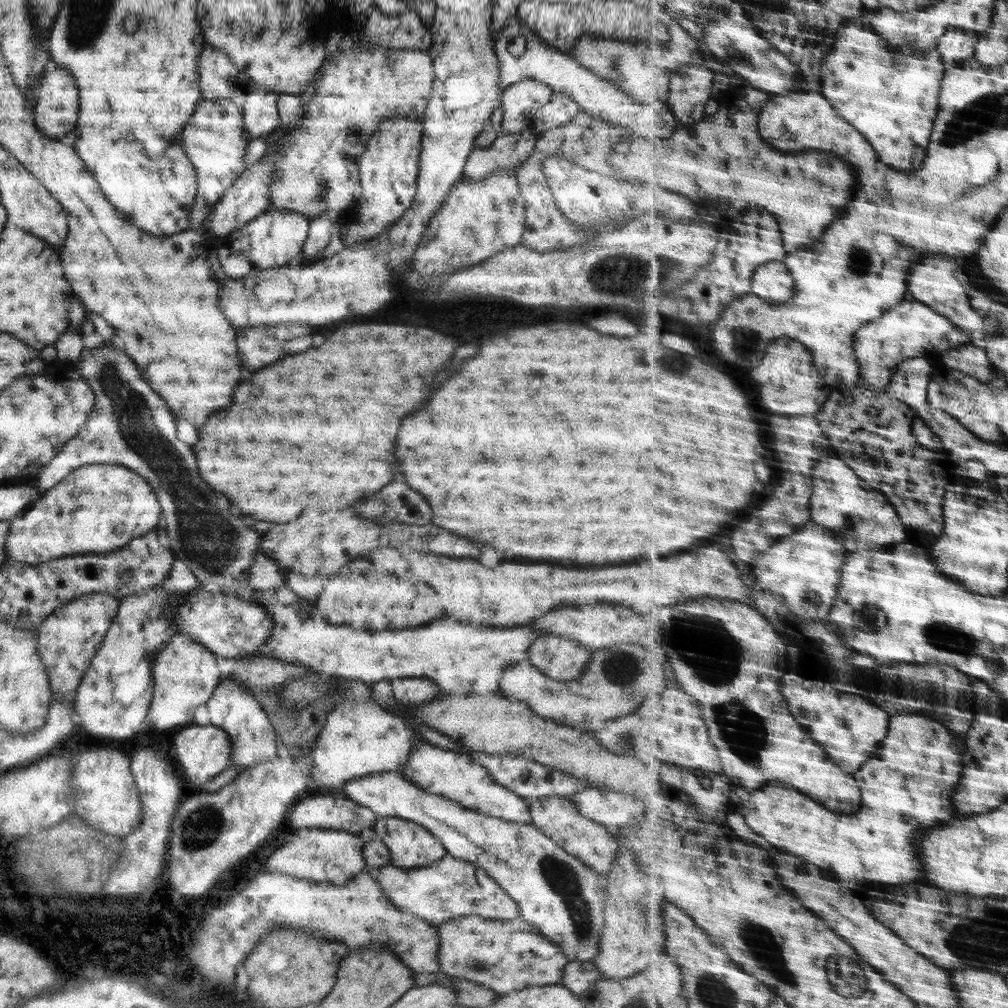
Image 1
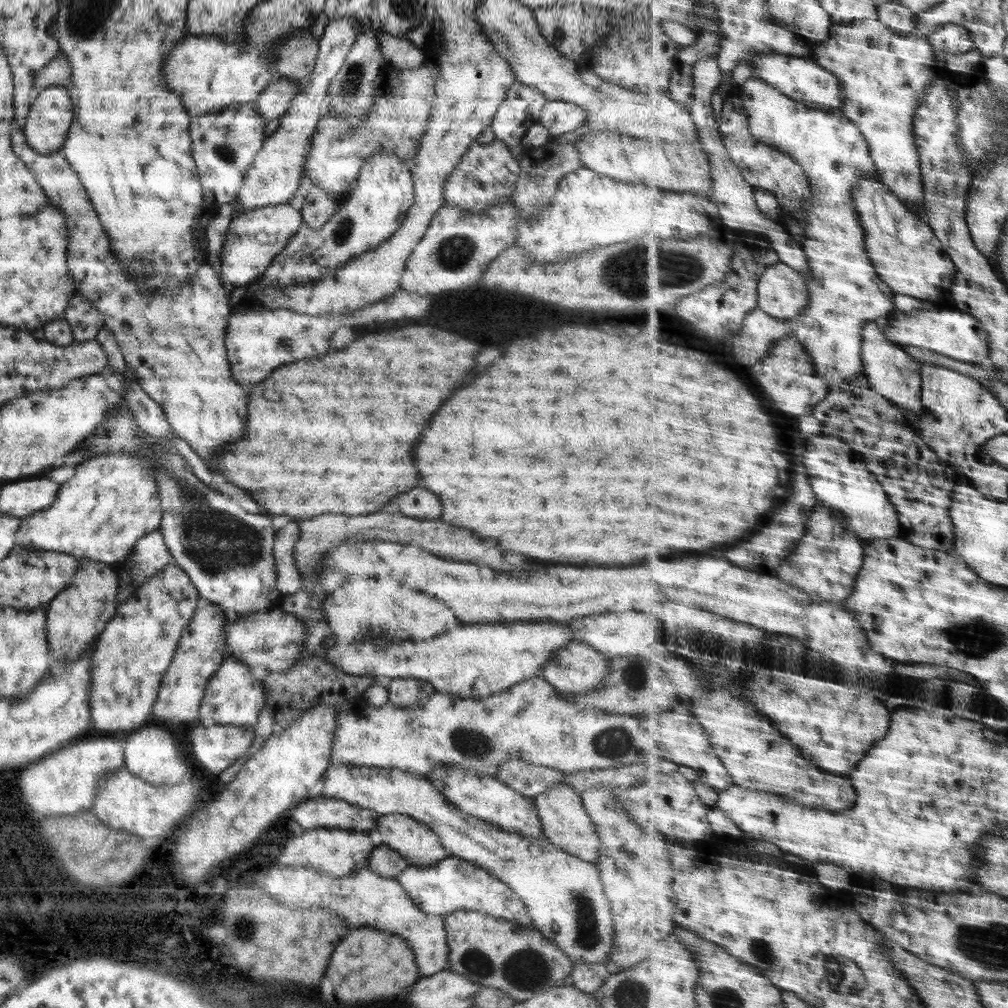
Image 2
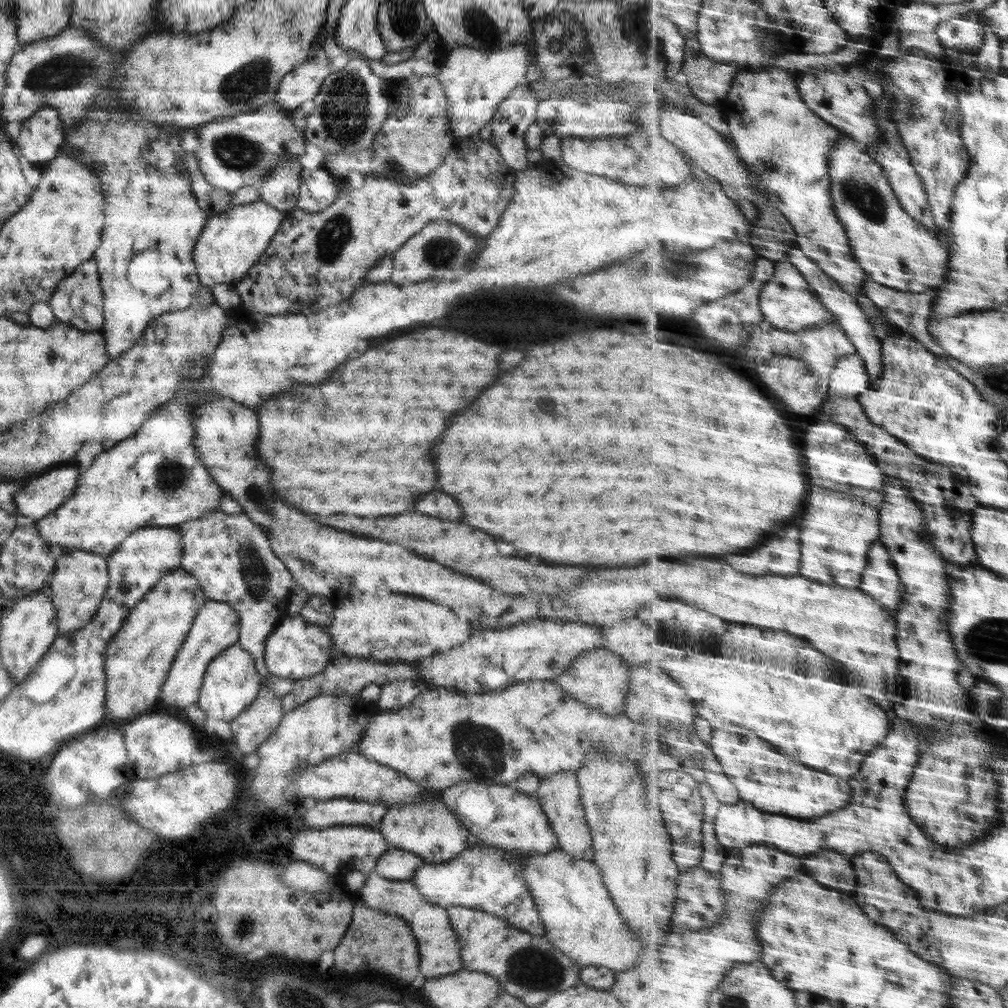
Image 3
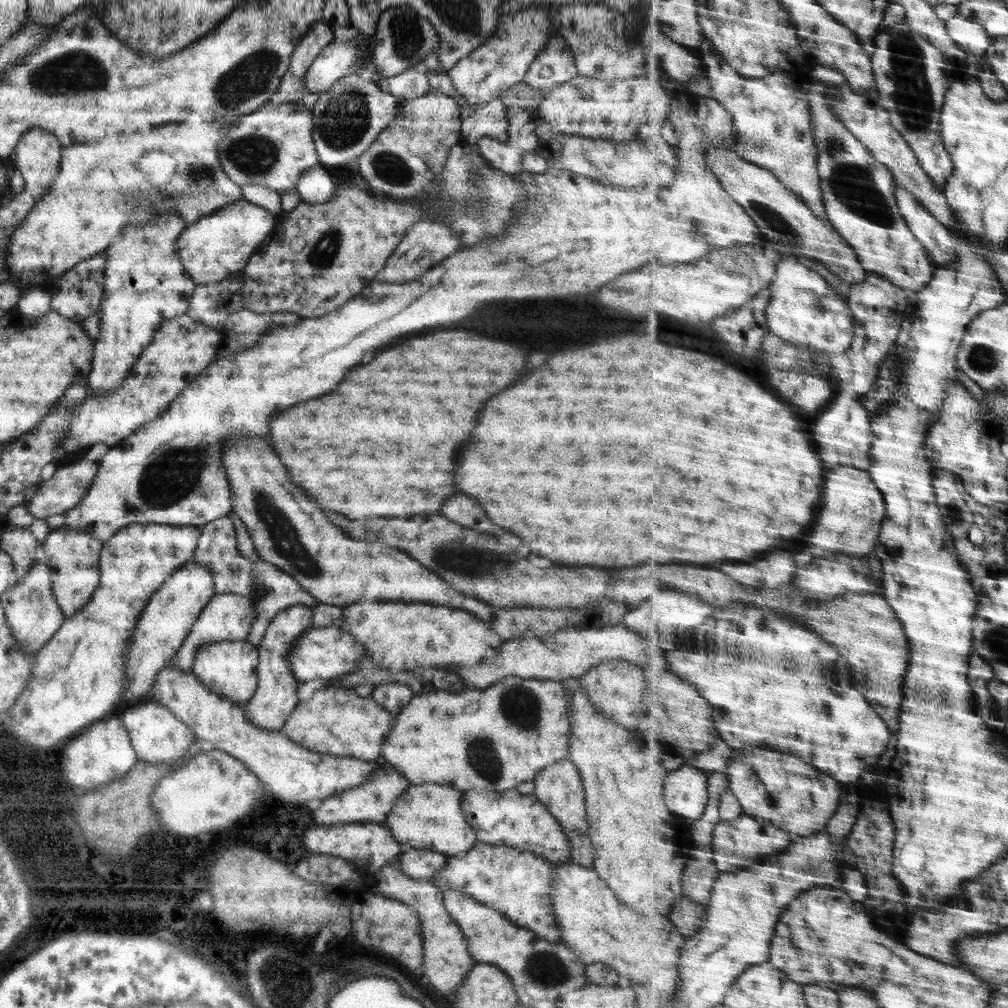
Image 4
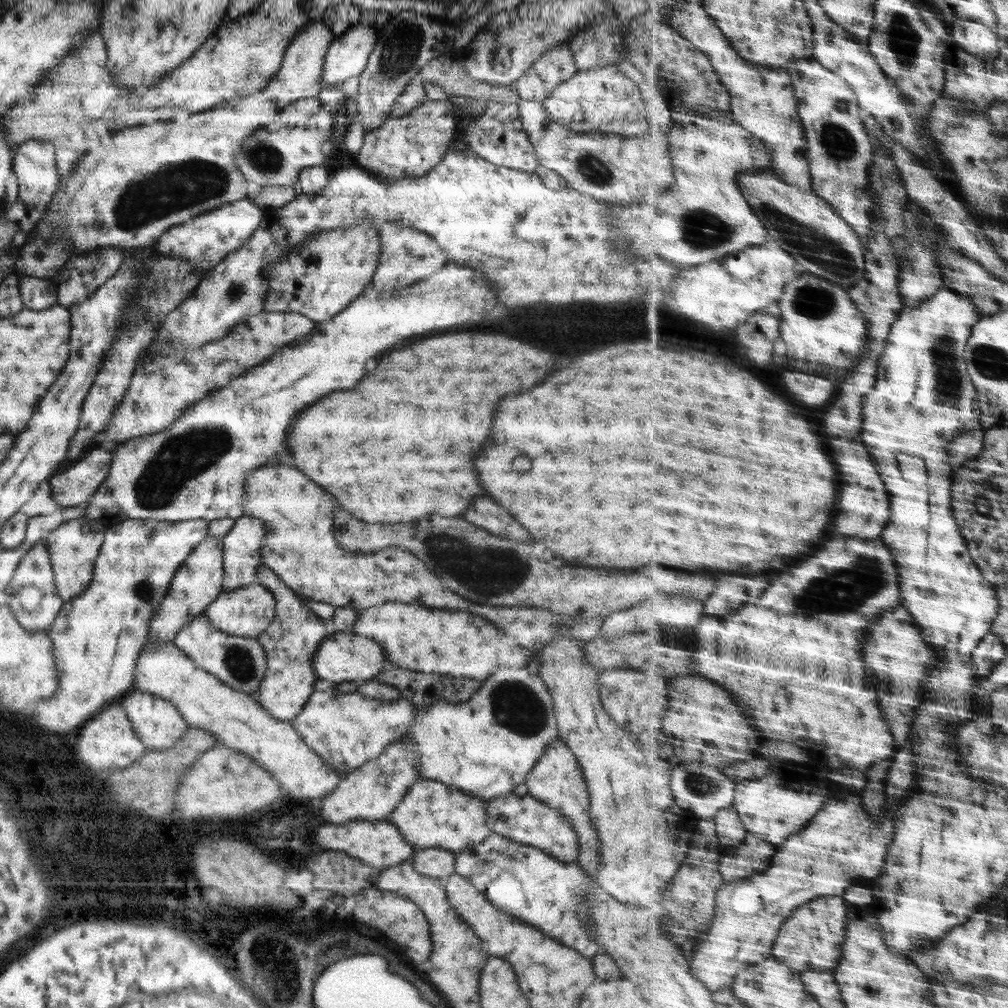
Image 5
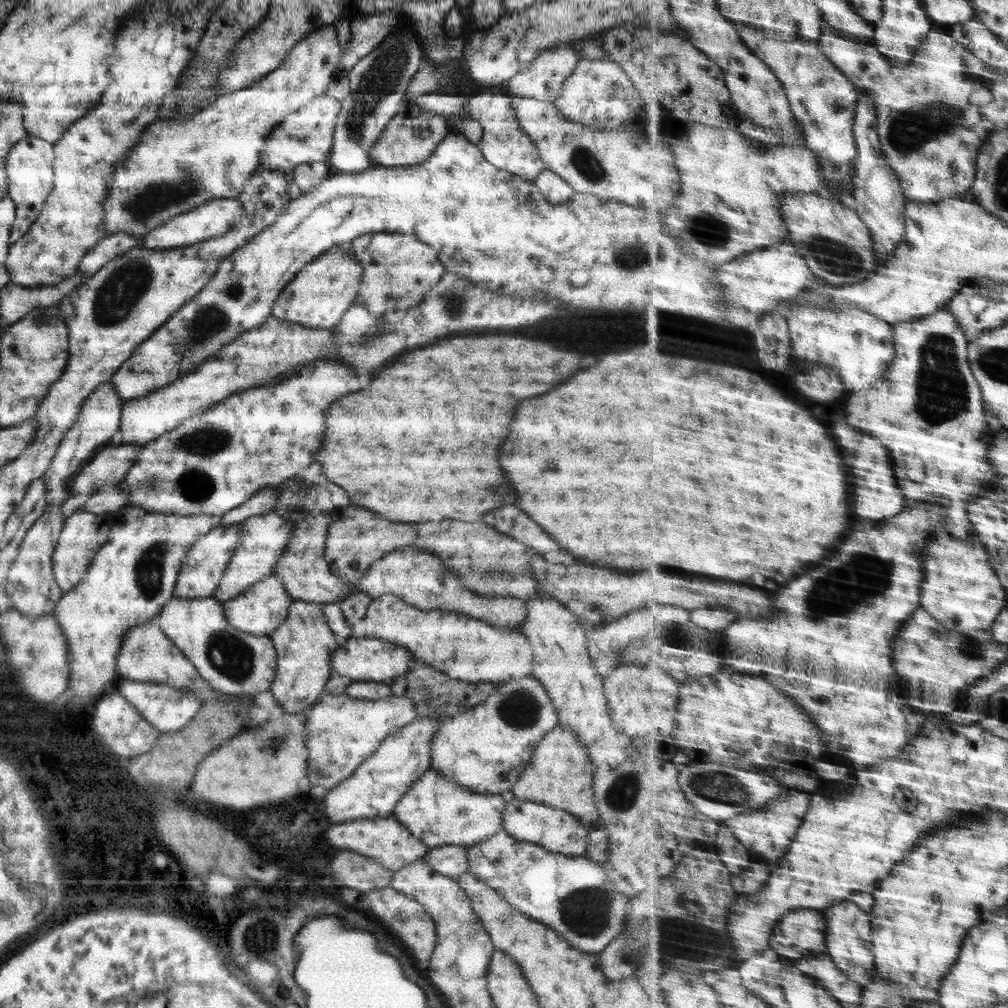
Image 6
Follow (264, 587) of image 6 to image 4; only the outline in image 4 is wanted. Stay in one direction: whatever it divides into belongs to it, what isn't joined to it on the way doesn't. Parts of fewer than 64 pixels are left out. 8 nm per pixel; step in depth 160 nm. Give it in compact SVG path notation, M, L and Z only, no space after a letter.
M214 594L209 602L201 609L198 617L193 622L183 644L178 647L172 656L170 665L184 673L192 673L191 666L196 650L202 644L214 643L215 641L238 642L245 641L249 634L250 626L254 619L254 604L249 597L227 594Z

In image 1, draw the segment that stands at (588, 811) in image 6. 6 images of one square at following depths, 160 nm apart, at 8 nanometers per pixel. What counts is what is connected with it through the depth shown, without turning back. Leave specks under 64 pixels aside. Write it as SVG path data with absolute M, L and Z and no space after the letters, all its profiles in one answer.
M549 796L531 800L529 804L530 824L536 826L559 848L579 860L584 866L594 870L599 877L604 876L615 862L618 841L607 832L602 824L597 824L577 812L577 808L565 797Z

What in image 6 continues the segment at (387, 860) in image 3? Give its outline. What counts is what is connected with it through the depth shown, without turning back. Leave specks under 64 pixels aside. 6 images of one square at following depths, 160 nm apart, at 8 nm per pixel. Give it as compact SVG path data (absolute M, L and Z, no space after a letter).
M441 845L431 847L426 854L428 865L443 876L455 879L468 871L466 847Z

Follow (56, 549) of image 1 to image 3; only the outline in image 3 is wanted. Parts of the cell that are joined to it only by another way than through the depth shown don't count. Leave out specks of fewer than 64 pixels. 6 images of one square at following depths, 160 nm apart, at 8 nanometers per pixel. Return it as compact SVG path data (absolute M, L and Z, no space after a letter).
M187 391L179 393L177 396L172 397L167 402L157 407L142 423L141 426L128 438L124 438L119 442L116 442L111 449L101 452L96 459L91 461L91 465L86 469L78 471L77 484L73 489L73 494L63 503L57 507L53 512L49 512L45 518L40 519L37 522L33 522L36 526L38 535L57 548L74 548L85 552L92 552L98 554L103 558L106 556L130 533L137 528L141 527L173 527L178 524L185 523L187 521L193 521L201 518L202 514L206 514L208 510L212 508L218 508L220 499L223 494L223 490L220 486L217 486L213 479L208 475L207 469L201 464L198 459L196 450L193 446L194 430L192 425L192 398Z

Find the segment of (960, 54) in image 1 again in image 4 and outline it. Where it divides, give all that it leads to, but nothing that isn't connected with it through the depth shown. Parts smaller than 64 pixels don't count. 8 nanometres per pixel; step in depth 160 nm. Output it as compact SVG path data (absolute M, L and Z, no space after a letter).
M961 13L946 22L948 33L961 49L977 56L985 55L993 43L991 35L983 26L977 24L977 21L965 18Z

